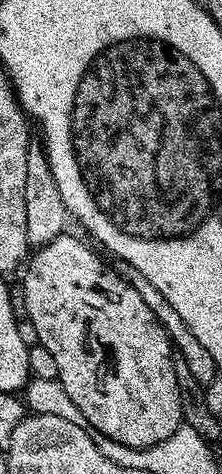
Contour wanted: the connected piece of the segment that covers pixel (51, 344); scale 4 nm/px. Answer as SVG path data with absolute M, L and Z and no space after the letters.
M70 232L61 233L53 241L38 247L30 255L25 266L26 270L27 275L23 278L23 306L27 309L27 318L31 321L36 336L39 337L36 338L38 345L47 348L54 360L57 360L58 380L65 388L65 392L69 392L69 400L73 400L73 404L77 404L77 408L81 408L84 423L96 435L114 438L115 441L134 450L144 450L161 440L169 440L169 436L173 436L173 432L177 432L177 428L184 425L183 413L181 412L183 401L181 400L181 392L177 388L177 372L173 368L173 360L177 354L172 347L171 337L167 334L167 329L161 324L161 320L157 320L157 316L149 308L149 304L145 304L145 300L141 300L141 292L137 292L137 288L133 288L130 281L126 277L122 278L117 271L107 270L106 264L81 239L74 238Z

